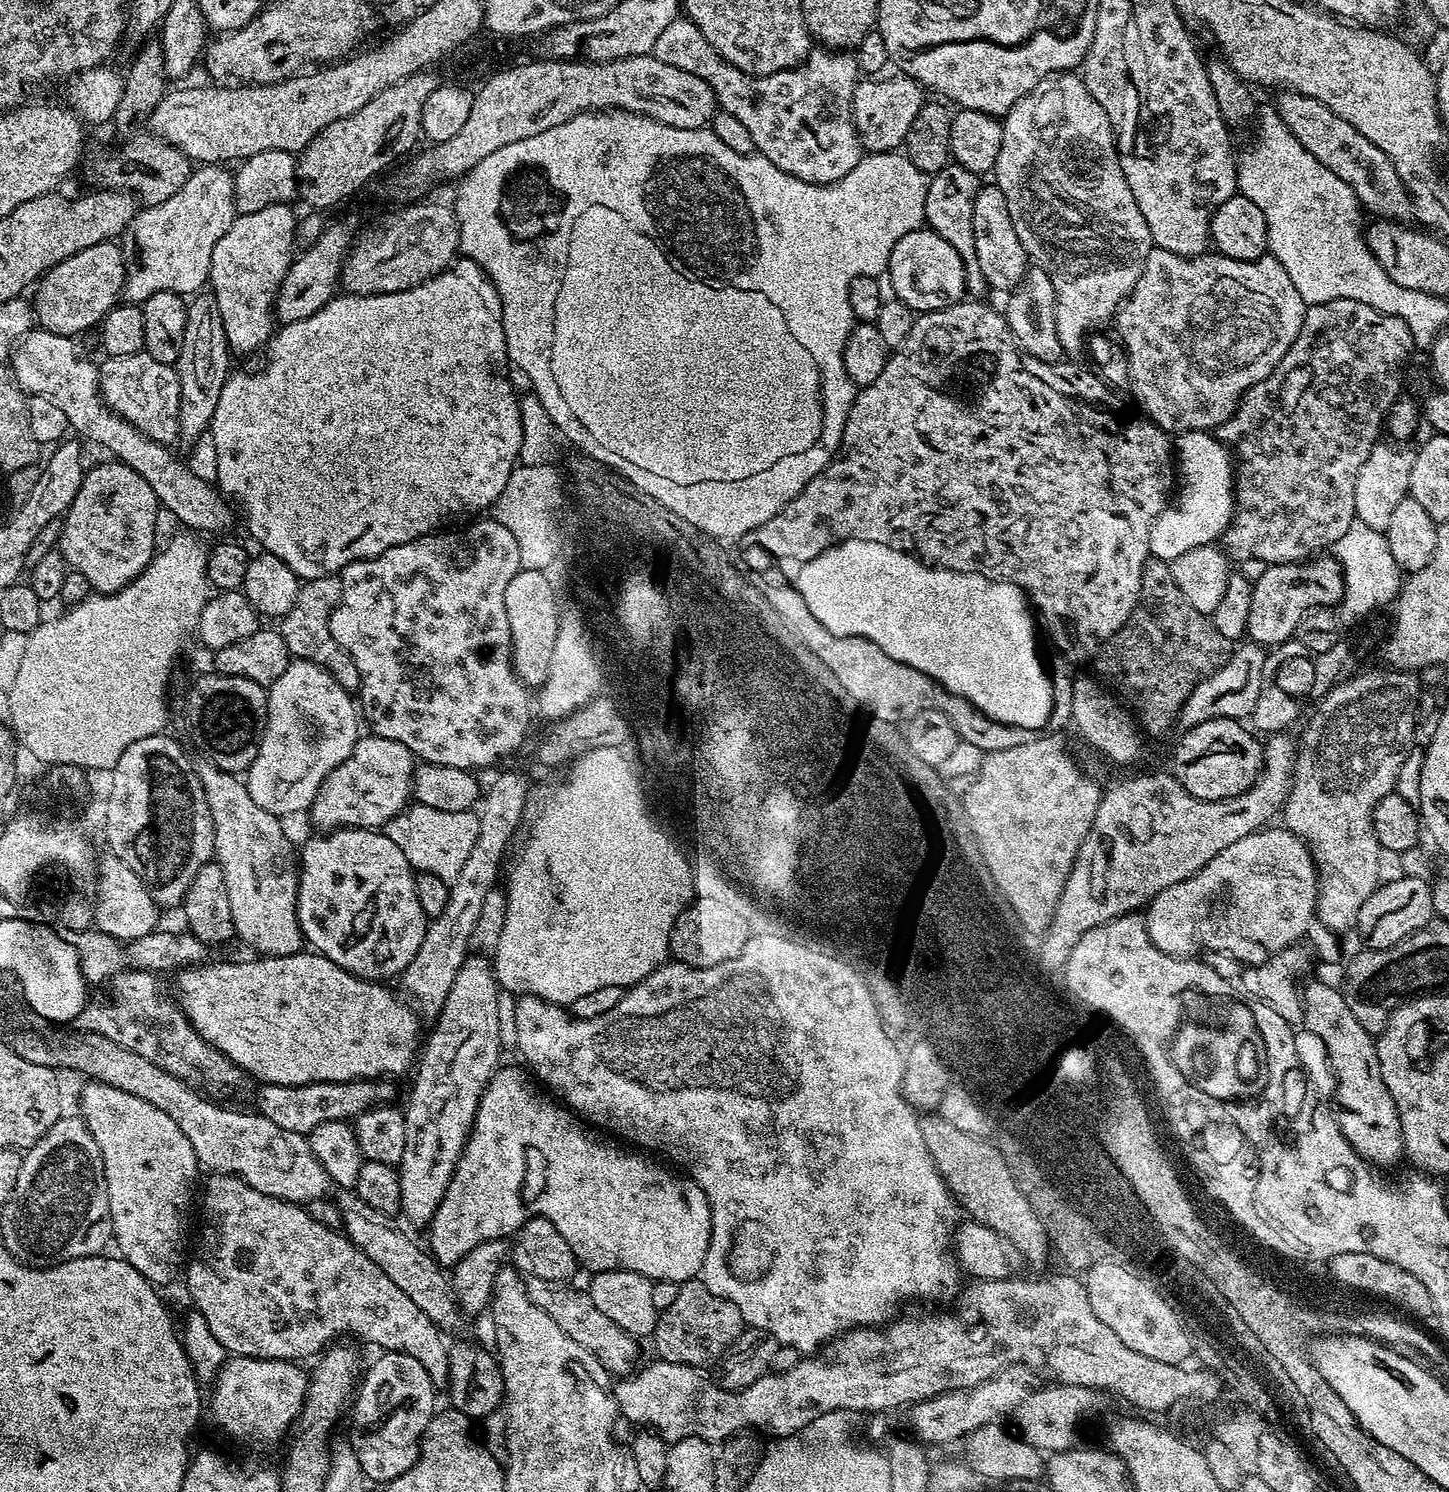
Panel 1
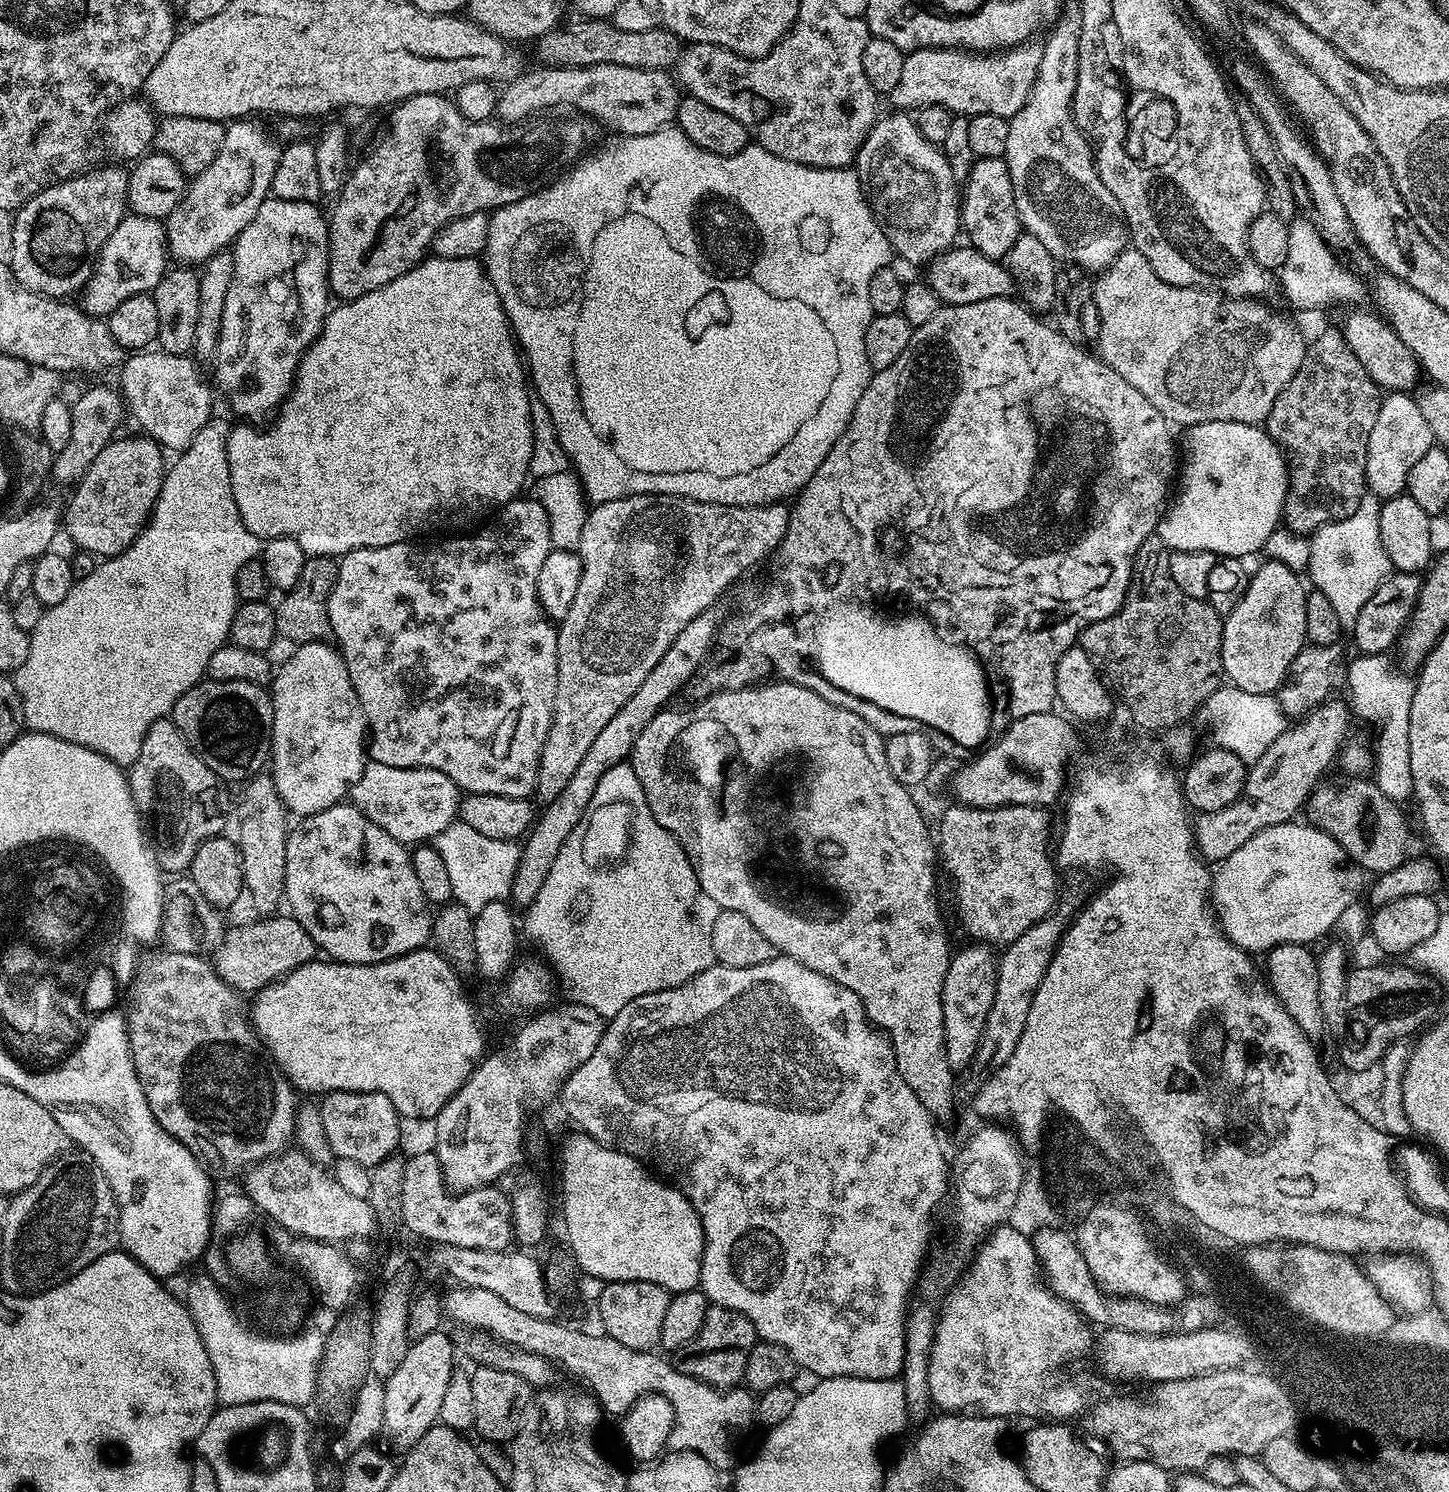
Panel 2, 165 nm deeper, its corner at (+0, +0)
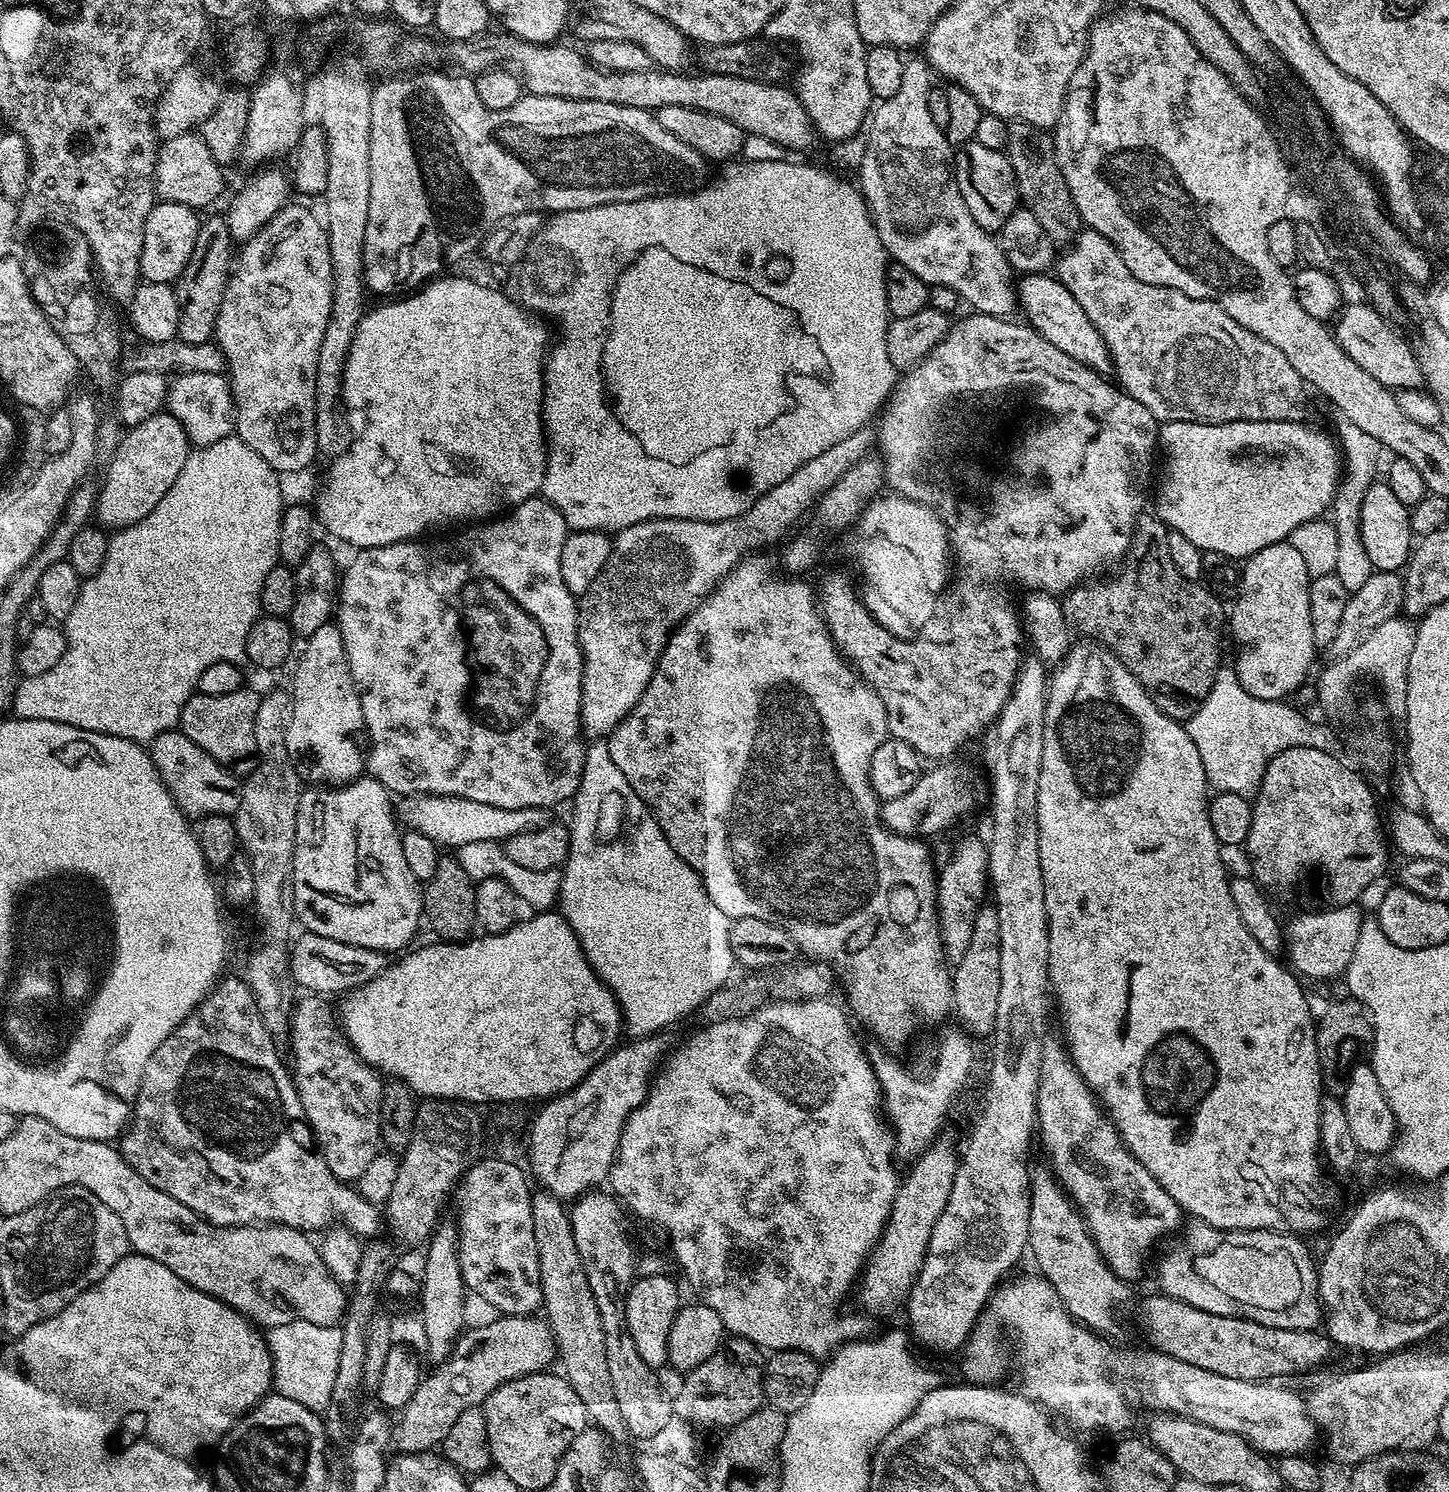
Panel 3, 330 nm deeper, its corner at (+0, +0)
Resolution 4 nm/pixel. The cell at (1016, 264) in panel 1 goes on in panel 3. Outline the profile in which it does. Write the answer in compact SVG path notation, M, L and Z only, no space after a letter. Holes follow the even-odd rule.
M975 140L963 145L955 153L954 171L958 190L962 190L962 198L966 198L966 207L970 214L974 214L974 222L982 226L982 230L993 234L999 233L1006 218L1014 214L1020 200L1019 190L1016 186L1014 170L1004 152L989 150Z

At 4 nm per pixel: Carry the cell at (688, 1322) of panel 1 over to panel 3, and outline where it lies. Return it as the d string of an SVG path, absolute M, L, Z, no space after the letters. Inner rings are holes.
M742 1336L725 1339L720 1348L694 1370L683 1373L680 1393L674 1396L672 1411L692 1426L713 1424L719 1430L732 1428L742 1418L750 1418L765 1403L764 1365L766 1356Z

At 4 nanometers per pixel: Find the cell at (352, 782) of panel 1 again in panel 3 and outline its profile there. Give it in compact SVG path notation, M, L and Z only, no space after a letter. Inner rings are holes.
M402 796L395 801L394 812L405 829L426 834L426 838L444 850L461 848L466 842L503 842L514 834L545 828L550 823L550 812L546 808L502 810L461 796Z

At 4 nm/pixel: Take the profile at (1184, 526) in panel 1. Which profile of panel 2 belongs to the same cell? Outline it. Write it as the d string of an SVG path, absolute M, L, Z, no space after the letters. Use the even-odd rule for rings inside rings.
M1202 422L1193 424L1187 429L1188 437L1182 440L1182 448L1188 451L1188 457L1183 457L1182 472L1184 468L1184 489L1171 501L1170 507L1161 515L1159 524L1156 525L1155 535L1159 536L1161 542L1171 551L1185 552L1186 550L1206 550L1213 552L1217 558L1234 556L1237 558L1248 558L1251 552L1259 553L1263 549L1266 538L1274 534L1281 527L1284 515L1284 503L1288 493L1288 461L1284 451L1276 445L1274 438L1263 428L1254 424L1243 424L1242 422Z

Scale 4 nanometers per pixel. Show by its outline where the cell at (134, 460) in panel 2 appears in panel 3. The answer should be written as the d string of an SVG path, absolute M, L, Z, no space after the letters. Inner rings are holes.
M167 410L146 418L146 422L131 425L125 431L121 445L114 452L113 458L108 464L103 465L104 478L102 477L102 487L97 494L95 519L105 529L119 530L146 518L146 514L150 514L150 510L154 510L154 506L158 506L158 502L162 502L166 490L170 490L170 486L174 486L174 478L178 478L178 474L182 474L182 466L186 466L189 451L190 445L186 430L182 430L178 418L174 418Z

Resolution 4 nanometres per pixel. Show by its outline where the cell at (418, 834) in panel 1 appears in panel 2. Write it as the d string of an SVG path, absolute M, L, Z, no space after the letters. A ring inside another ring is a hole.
M453 822L434 837L434 847L442 854L446 870L450 870L452 900L476 913L489 902L504 900L509 895L519 866L521 845L515 840L486 838L463 822Z

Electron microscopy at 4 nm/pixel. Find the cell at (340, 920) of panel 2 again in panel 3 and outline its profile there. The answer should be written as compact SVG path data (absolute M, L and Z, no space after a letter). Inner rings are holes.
M367 774L361 775L359 780L351 780L349 784L312 787L316 788L305 787L301 791L300 808L297 810L297 836L293 850L292 874L295 919L299 923L304 923L303 927L307 931L318 934L322 938L334 938L334 942L346 942L350 946L362 946L363 948L378 950L385 954L396 954L401 950L407 949L413 943L411 940L412 935L416 932L416 927L422 924L424 902L422 899L421 881L416 880L414 874L410 874L410 865L406 863L406 858L402 855L402 842L400 841L402 832L398 827L397 817L394 815L393 797L387 788L384 788L377 780L372 779Z

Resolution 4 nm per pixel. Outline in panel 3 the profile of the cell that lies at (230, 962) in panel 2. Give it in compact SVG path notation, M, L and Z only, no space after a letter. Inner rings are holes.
M305 931L291 941L288 953L288 969L291 972L293 985L304 987L308 994L319 994L332 998L335 992L347 994L358 986L378 978L382 970L388 967L390 960L378 950L370 950L362 946L350 946L346 942L334 942L334 938L322 938L318 934Z

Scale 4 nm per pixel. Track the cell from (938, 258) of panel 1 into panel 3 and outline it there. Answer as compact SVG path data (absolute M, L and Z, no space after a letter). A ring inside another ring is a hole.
M1029 272L1018 284L1018 308L1023 319L1039 334L1050 342L1050 346L1058 346L1062 354L1070 354L1074 362L1087 368L1093 368L1098 373L1108 374L1113 371L1112 359L1106 346L1102 342L1102 334L1094 330L1094 322L1086 318L1086 310L1078 306L1074 294L1066 290L1066 286L1055 275L1048 272Z

